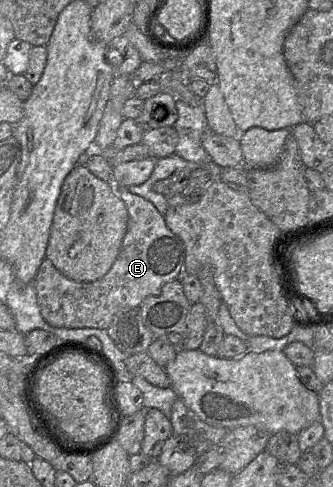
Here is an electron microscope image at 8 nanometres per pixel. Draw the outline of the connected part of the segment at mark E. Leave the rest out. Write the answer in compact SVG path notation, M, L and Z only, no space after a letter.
M115 186L115 191L125 203L128 211L127 230L117 258L109 271L93 282L74 281L64 276L53 263L44 258L33 281L37 301L44 320L57 328L98 328L107 330L114 315L121 309L139 308L149 295L156 295L168 281L180 279L184 272L185 247L182 240L166 225L164 216L148 200L131 193L124 186Z

